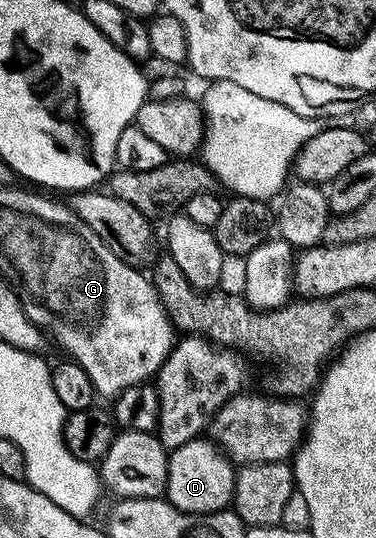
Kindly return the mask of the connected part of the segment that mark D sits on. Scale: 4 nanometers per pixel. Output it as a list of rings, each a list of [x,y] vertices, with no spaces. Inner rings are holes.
[[[209,439],[184,443],[169,454],[165,500],[185,513],[221,513],[234,499],[235,466]]]

